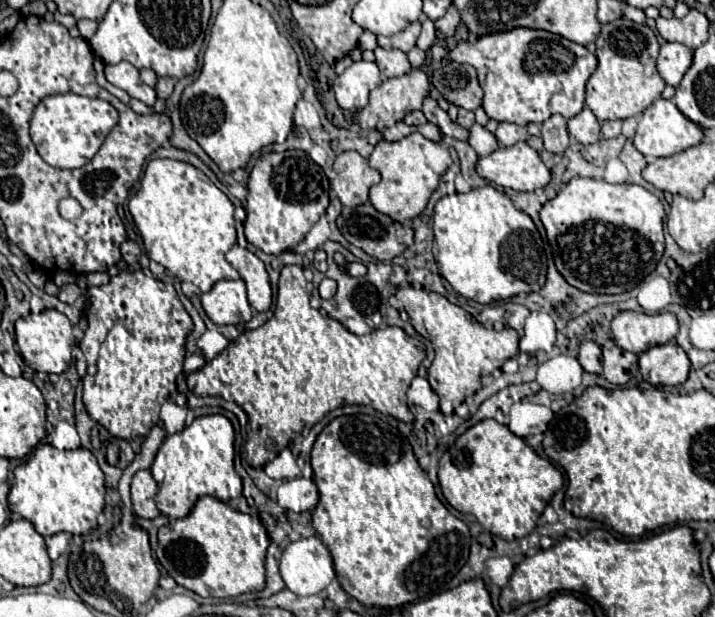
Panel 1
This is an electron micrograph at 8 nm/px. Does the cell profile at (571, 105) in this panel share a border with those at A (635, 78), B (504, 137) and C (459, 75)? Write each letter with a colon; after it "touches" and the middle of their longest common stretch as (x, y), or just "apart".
A: touches (589, 78)
B: touches (513, 122)
C: touches (481, 89)

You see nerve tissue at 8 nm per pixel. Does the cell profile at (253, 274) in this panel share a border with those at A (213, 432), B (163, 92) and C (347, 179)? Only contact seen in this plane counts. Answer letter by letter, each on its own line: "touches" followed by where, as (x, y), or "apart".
A: apart
B: apart
C: apart

